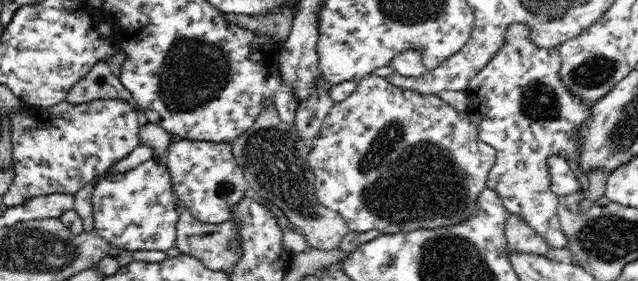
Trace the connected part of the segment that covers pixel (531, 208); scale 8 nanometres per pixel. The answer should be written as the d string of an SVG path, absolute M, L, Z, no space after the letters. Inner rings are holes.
M520 22L509 25L502 47L494 57L469 81L466 112L478 126L479 138L496 150L495 162L489 171L486 187L493 189L510 214L519 215L552 249L566 247L568 240L557 214L559 195L552 190L546 161L558 156L579 161L578 132L590 117L590 106L572 95L562 83L559 71L562 56L555 47L540 48L530 38L530 28Z

